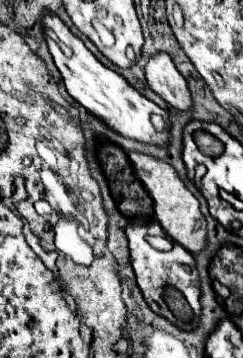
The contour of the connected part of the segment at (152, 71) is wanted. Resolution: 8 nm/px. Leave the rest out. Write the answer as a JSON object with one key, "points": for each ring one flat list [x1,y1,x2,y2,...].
{"points":[[166,52,154,54,144,66,144,74,146,74,148,86,170,106,178,110,192,108,192,98,190,98,186,80,178,72,178,68,174,66,172,58]]}

